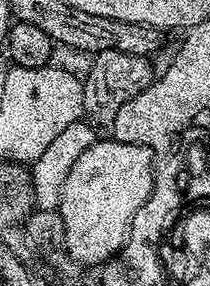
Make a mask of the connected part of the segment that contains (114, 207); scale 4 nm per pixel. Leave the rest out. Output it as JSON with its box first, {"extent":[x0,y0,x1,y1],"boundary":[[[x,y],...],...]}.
{"extent":[58,137,154,265],"boundary":[[[114,137],[100,138],[73,164],[69,169],[69,177],[65,177],[65,185],[61,189],[58,212],[65,225],[65,245],[80,265],[87,263],[106,264],[107,260],[118,255],[123,244],[129,238],[131,222],[135,214],[142,207],[148,206],[149,198],[154,192],[154,177],[152,175],[152,154],[150,147],[143,147],[139,143],[122,143]]]}

